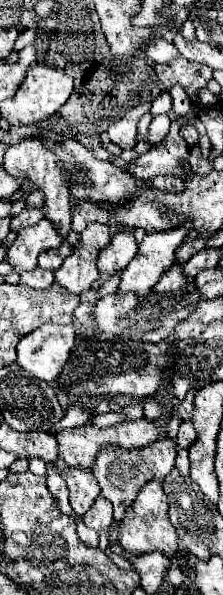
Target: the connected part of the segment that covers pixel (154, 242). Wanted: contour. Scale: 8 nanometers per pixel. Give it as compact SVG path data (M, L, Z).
M186 219L180 227L148 233L138 245L138 255L124 269L118 293L132 291L138 295L146 295L152 285L156 285L156 281L164 275L164 271L176 261L174 253L182 245L188 231L190 219Z

